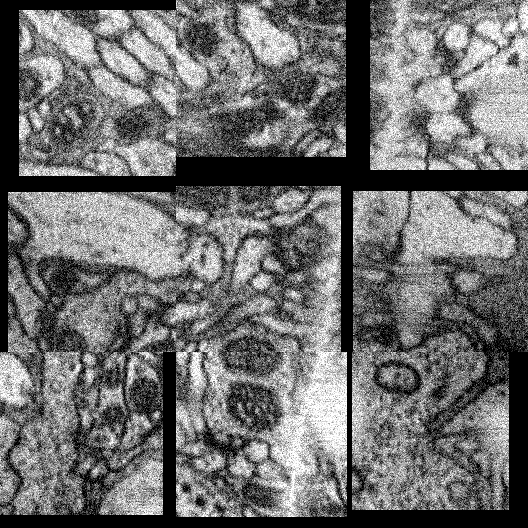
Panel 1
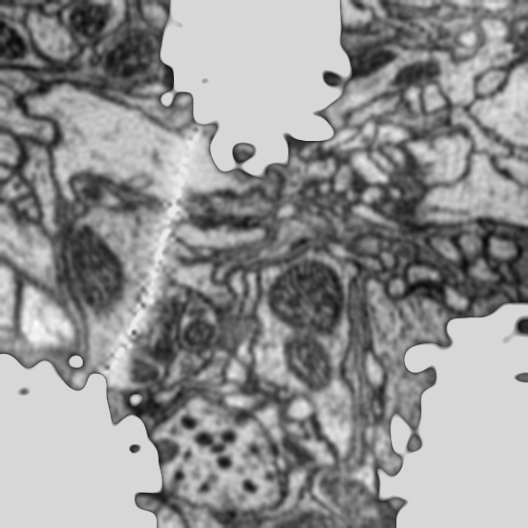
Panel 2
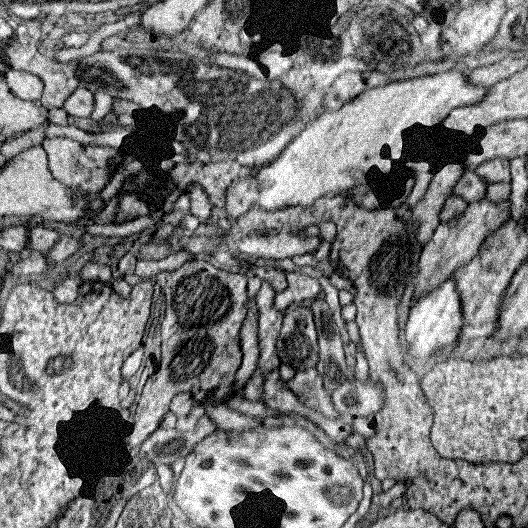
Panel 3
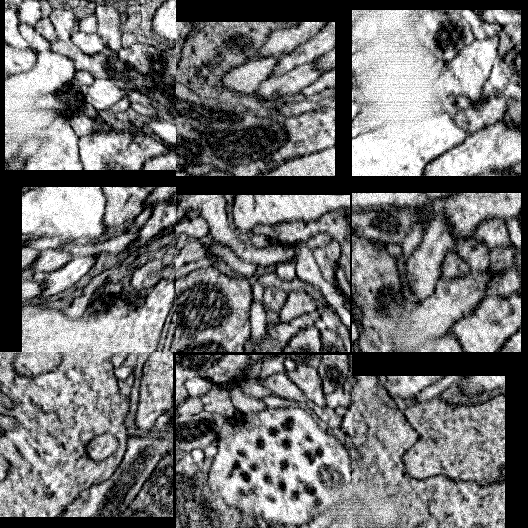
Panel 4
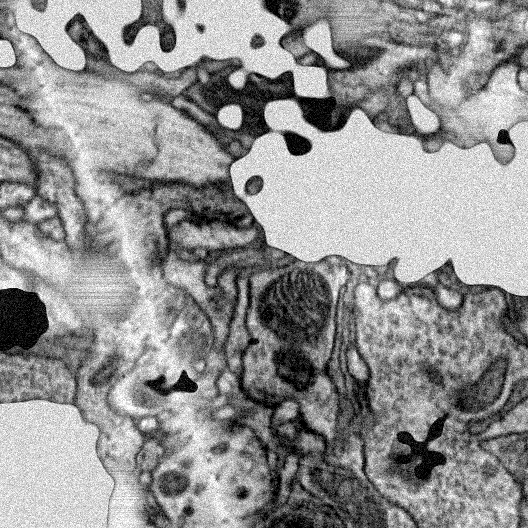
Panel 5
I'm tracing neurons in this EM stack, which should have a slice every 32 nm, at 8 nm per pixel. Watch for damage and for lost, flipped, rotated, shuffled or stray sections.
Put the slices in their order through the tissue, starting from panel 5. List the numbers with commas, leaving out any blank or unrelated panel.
5, 2, 3, 1, 4

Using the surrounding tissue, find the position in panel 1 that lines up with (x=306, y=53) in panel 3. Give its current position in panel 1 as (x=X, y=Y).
(x=151, y=130)

